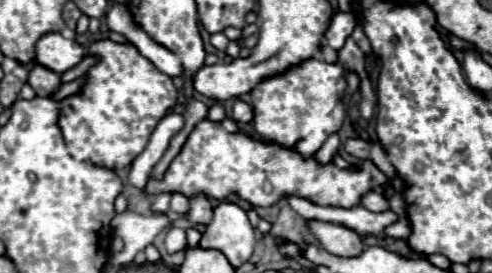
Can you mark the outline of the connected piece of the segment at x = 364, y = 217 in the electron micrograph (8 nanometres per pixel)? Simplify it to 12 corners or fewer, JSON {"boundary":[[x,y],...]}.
{"boundary":[[290,196],[288,204],[306,220],[336,222],[384,238],[396,222],[392,210],[374,214],[364,206],[316,206]]}

